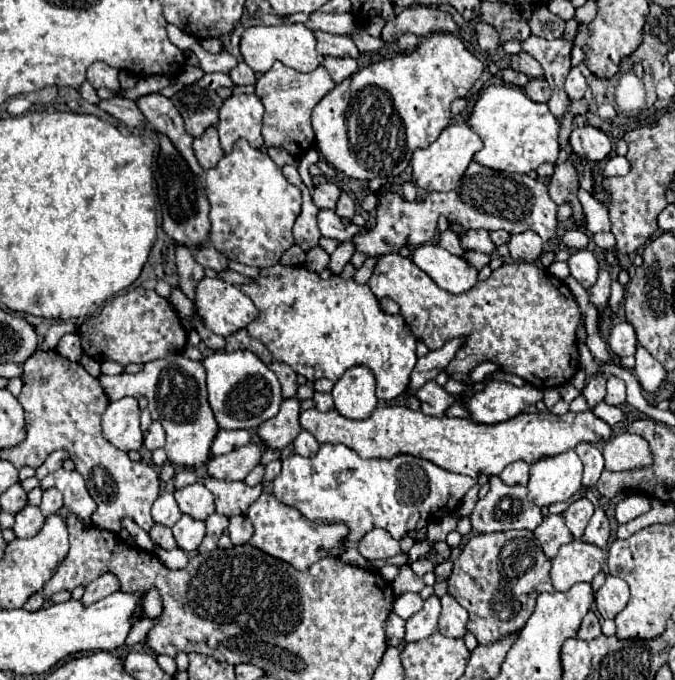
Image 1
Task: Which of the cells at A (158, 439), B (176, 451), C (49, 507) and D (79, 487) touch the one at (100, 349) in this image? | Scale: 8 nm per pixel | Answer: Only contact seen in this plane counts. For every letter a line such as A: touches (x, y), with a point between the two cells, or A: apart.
A: apart
B: touches (162, 357)
C: apart
D: apart

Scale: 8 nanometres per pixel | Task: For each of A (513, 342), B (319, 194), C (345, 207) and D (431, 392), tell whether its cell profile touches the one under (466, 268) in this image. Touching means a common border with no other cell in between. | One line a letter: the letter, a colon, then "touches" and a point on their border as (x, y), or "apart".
A: touches (437, 284)
B: apart
C: apart
D: apart

